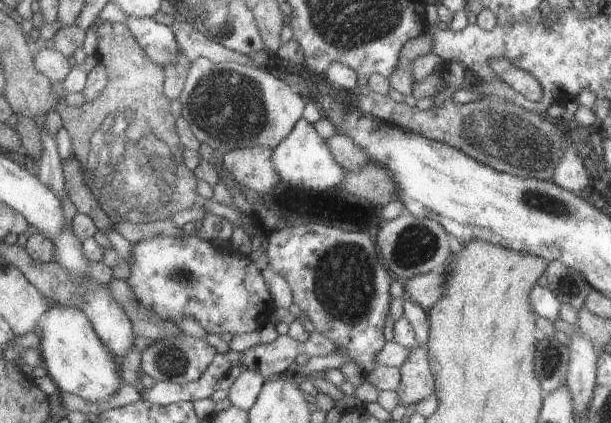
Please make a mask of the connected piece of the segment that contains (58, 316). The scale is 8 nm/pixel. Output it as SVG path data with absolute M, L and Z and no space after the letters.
M51 305L43 317L38 336L41 365L46 368L47 376L58 391L76 395L88 403L101 403L105 407L109 398L124 384L118 374L121 363L110 355L106 345L102 345L80 308Z

